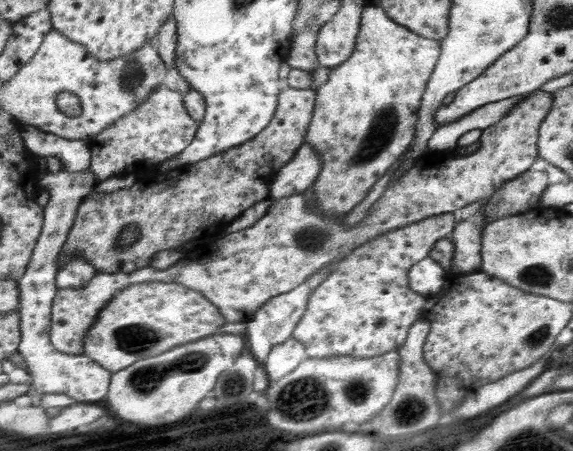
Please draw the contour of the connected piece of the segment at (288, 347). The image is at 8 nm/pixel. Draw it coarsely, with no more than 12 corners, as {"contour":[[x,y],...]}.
{"contour":[[293,336],[275,346],[262,363],[270,383],[307,358]]}

